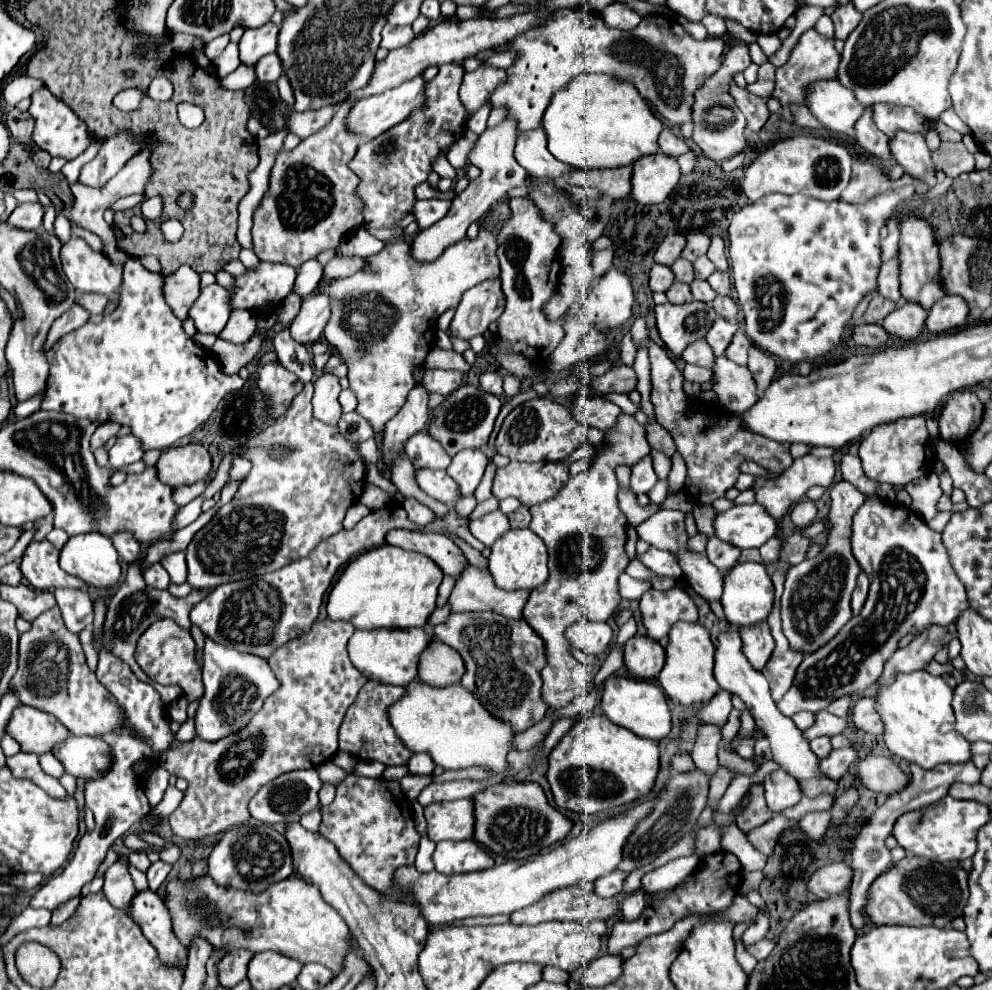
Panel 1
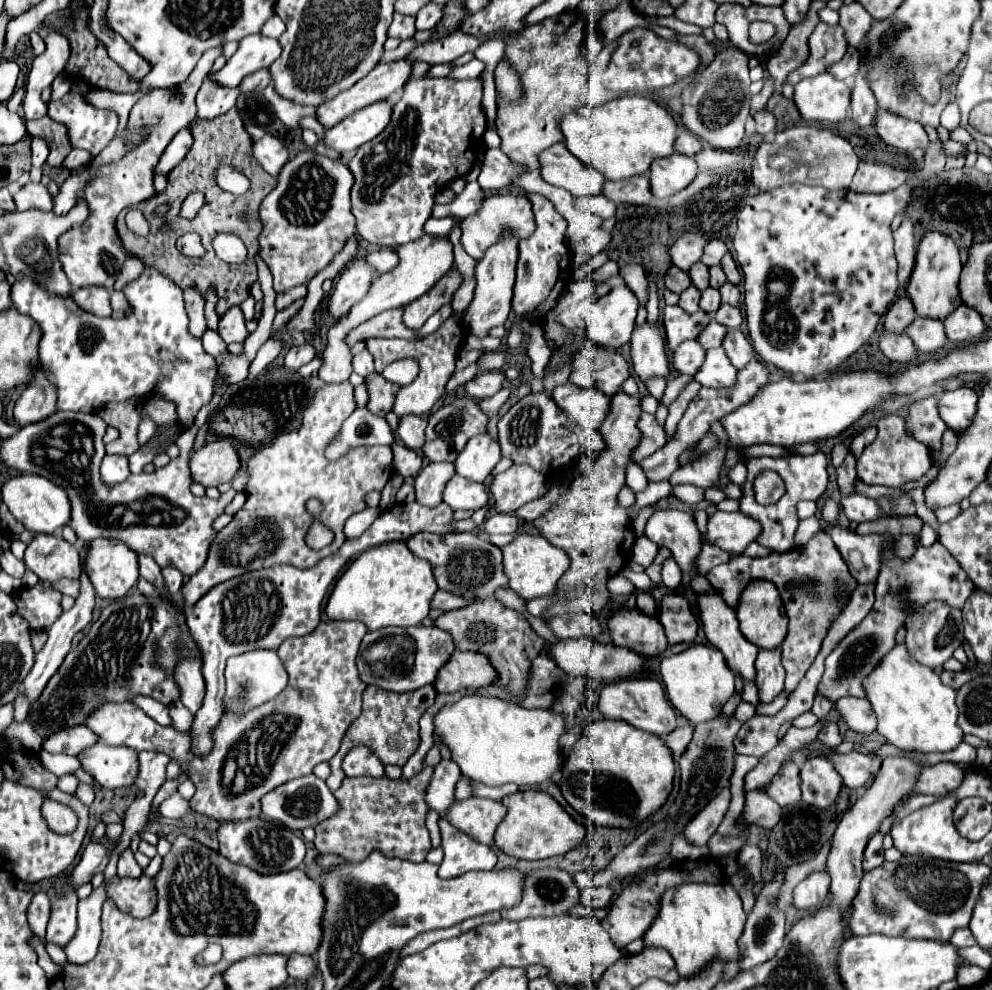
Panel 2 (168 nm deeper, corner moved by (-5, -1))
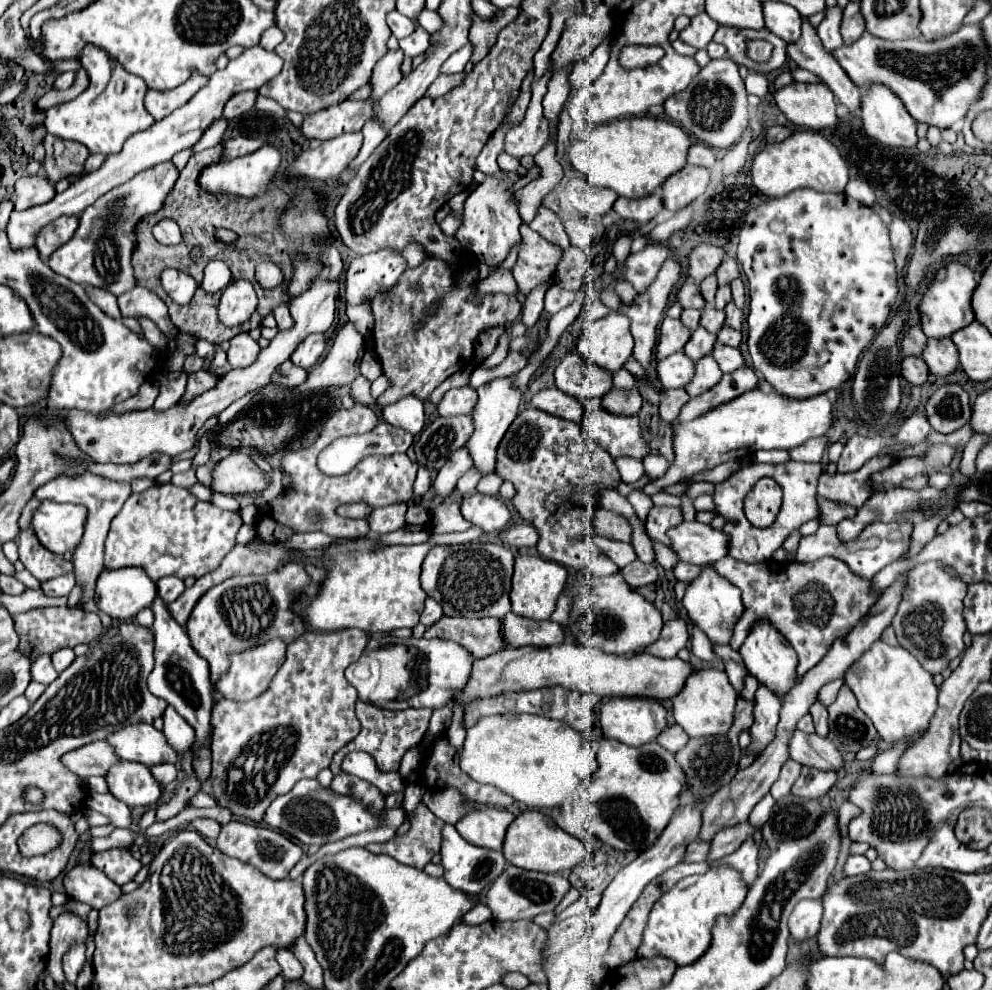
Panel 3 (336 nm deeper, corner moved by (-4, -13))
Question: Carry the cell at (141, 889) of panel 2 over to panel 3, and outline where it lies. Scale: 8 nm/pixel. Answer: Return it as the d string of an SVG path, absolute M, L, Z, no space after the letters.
M76 865L72 871L66 873L64 887L72 899L88 903L94 909L102 909L102 907L114 903L122 893L120 885L112 883L94 865L90 865L90 867Z

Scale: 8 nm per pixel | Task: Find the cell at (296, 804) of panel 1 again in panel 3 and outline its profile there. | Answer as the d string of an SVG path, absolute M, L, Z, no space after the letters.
M302 779L290 793L280 795L276 801L272 801L266 809L264 821L272 829L284 831L306 845L324 845L378 825L378 817L370 815L360 803L350 797L336 795L332 789L320 787L316 779Z

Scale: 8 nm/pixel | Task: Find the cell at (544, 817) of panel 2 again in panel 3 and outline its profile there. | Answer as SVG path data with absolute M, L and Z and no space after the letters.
M526 811L520 813L512 825L506 831L504 839L504 859L506 863L528 869L528 871L540 871L540 873L560 873L566 869L572 869L578 863L584 863L588 857L588 849L584 843L568 833L564 833L552 817L540 813L540 811Z

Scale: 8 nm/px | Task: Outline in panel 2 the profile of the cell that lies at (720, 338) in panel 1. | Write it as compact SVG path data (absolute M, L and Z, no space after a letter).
M711 321L703 331L701 335L697 337L697 341L701 343L703 349L713 349L713 347L721 347L721 341L725 337L727 329L723 325L719 325L717 321Z

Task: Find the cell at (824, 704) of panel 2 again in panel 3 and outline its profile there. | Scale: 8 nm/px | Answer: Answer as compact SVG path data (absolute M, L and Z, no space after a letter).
M842 679L832 681L832 683L826 683L826 685L820 689L820 693L818 693L818 701L820 701L824 707L832 705L832 701L836 701L836 695L838 695L842 683L844 683Z

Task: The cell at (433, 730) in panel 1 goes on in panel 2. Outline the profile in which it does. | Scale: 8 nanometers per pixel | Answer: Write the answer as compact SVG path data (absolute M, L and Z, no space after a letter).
M461 697L453 705L445 705L435 717L435 733L451 749L451 759L459 765L461 773L477 779L485 785L505 785L515 783L519 787L541 785L543 781L555 777L565 757L559 749L559 737L565 735L565 717L553 709L523 709L511 701L489 699L489 697Z

